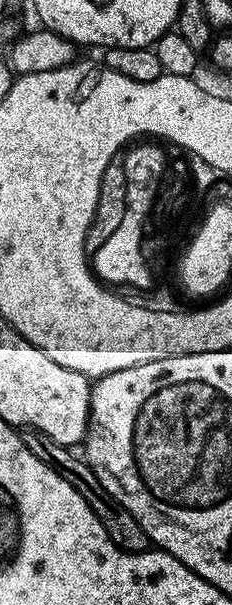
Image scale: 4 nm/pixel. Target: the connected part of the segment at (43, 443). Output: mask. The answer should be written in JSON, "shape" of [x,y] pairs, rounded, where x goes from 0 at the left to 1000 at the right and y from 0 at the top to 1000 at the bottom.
{"shape":[[[129,706],[103,707],[91,721],[108,739],[125,739],[125,745],[142,745],[142,752],[159,752],[177,765],[194,765],[194,772],[228,772],[228,779],[246,779],[246,785],[263,785],[263,792],[280,792],[280,798],[297,798],[297,805],[315,805],[315,812],[332,812],[332,818],[349,818],[366,831],[384,831],[401,851],[435,858],[435,871],[470,878],[470,891],[487,891],[504,904],[560,914],[616,914],[642,906],[625,871],[608,871],[608,864],[591,864],[591,858],[573,858],[573,851],[556,851],[556,845],[539,845],[539,838],[522,838],[522,831],[504,831],[504,825],[487,825],[487,818],[470,818],[470,812],[435,805],[418,785],[379,772],[371,760],[345,750],[336,755],[293,737],[250,736],[241,729],[211,726],[211,719]]]}

